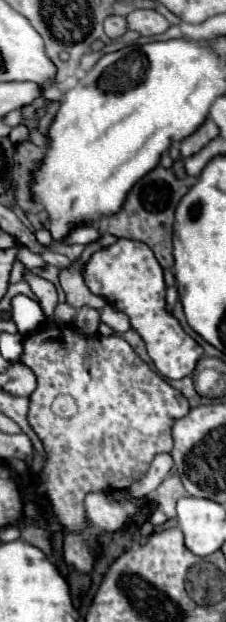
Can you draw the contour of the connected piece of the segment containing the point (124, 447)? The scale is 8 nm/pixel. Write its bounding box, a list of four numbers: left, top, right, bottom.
[20,271,190,573]

